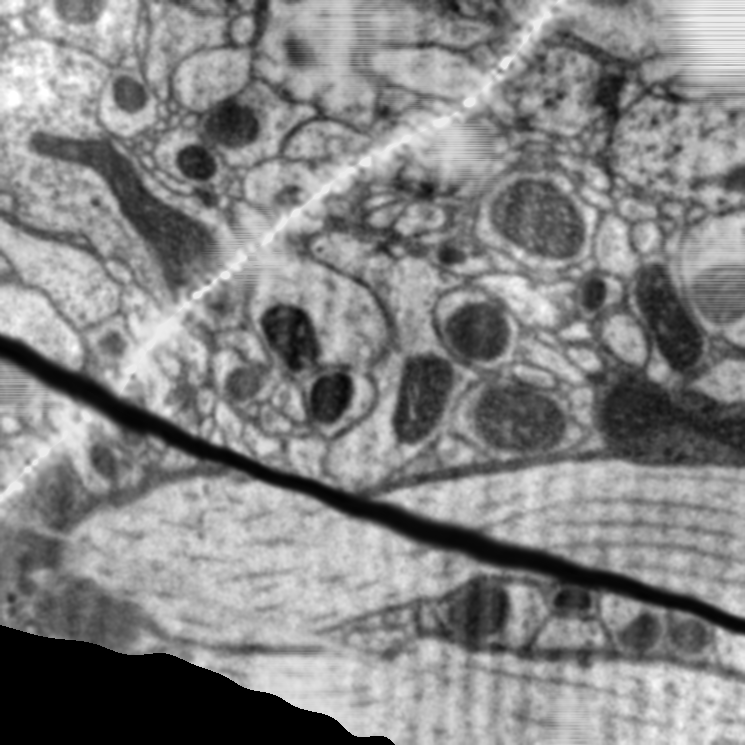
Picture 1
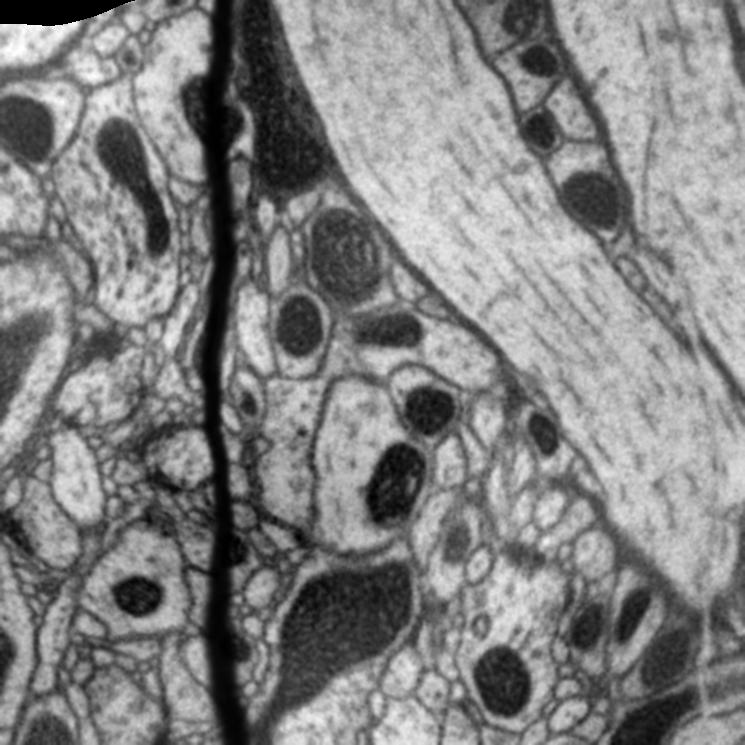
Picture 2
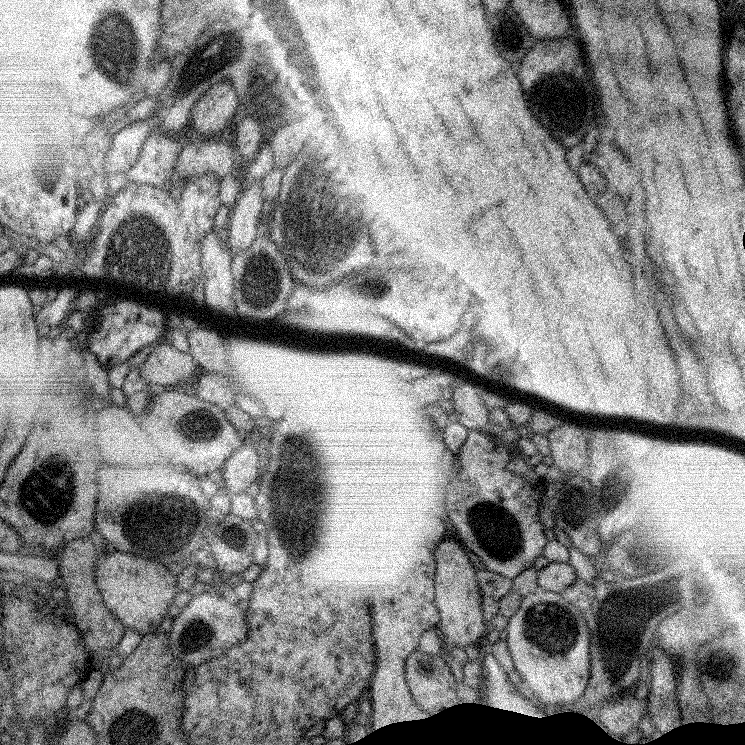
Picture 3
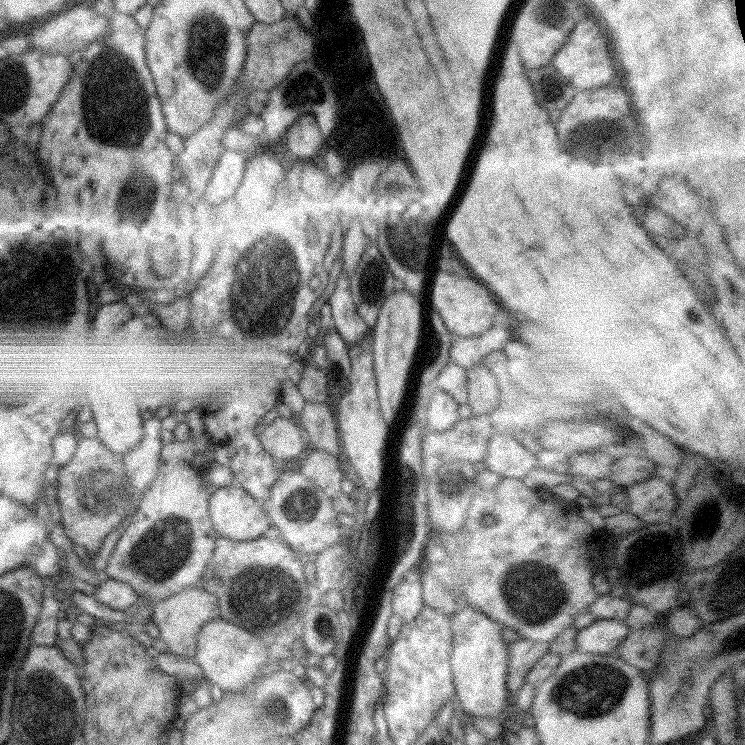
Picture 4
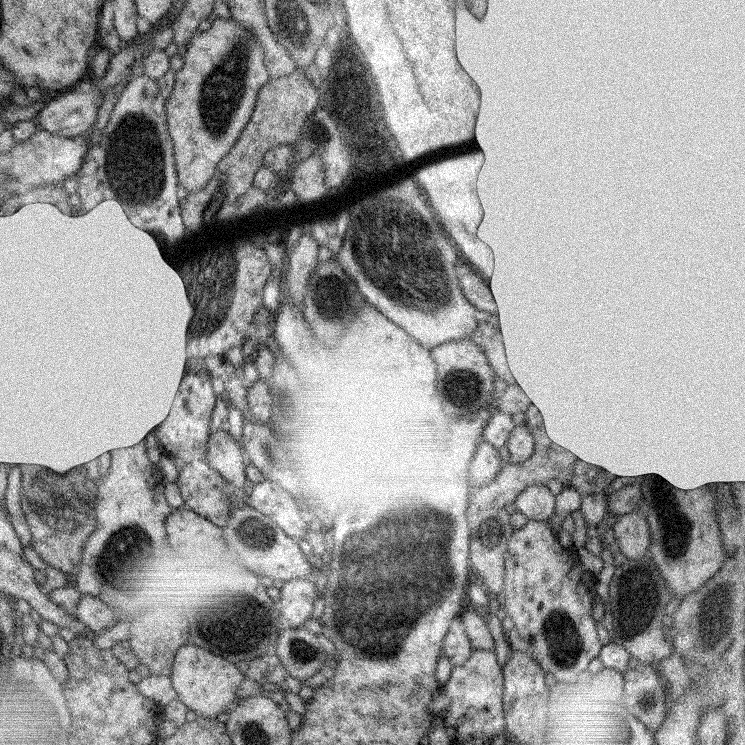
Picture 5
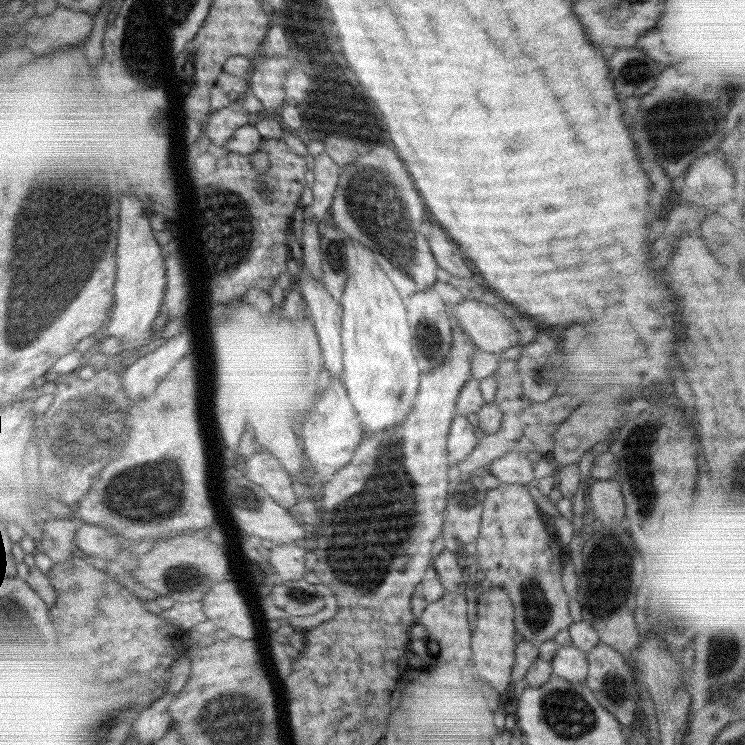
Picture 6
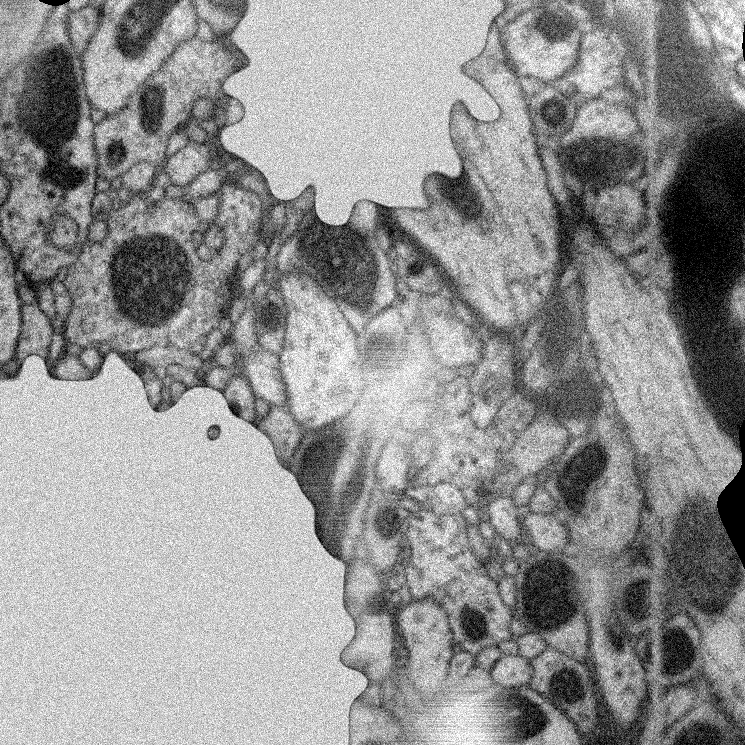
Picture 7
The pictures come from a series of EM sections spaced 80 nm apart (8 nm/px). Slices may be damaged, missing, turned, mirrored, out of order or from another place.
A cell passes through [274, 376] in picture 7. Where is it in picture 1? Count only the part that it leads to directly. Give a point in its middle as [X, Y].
[536, 304]

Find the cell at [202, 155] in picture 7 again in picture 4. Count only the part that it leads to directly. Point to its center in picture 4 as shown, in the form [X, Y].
[264, 172]

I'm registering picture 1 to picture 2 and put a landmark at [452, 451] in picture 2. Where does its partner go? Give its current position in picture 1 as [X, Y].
[292, 401]

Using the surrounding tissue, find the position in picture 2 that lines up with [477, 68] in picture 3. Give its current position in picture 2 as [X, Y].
[511, 160]

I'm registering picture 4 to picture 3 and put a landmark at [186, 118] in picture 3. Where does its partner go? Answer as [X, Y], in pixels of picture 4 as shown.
[280, 146]

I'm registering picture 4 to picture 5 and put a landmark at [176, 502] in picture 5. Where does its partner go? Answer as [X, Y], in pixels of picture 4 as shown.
[226, 483]

